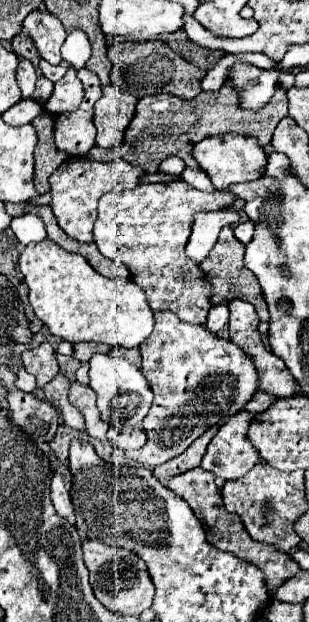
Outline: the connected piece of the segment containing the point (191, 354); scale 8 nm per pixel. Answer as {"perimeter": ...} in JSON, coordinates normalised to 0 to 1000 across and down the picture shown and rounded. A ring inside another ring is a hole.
{"perimeter":[[[515,500],[502,503],[502,526],[495,535],[456,551],[456,574],[463,574],[463,590],[456,600],[482,609],[489,625],[502,632],[495,654],[482,667],[463,674],[463,690],[476,696],[476,712],[430,725],[430,738],[443,744],[476,744],[476,748],[521,748],[579,728],[592,728],[663,690],[683,683],[702,683],[722,670],[748,670],[786,658],[786,651],[819,638],[832,629],[832,593],[819,590],[812,577],[780,564],[773,555],[754,548],[715,545],[663,529],[663,523],[618,523],[579,516],[579,510],[553,500]]]}

